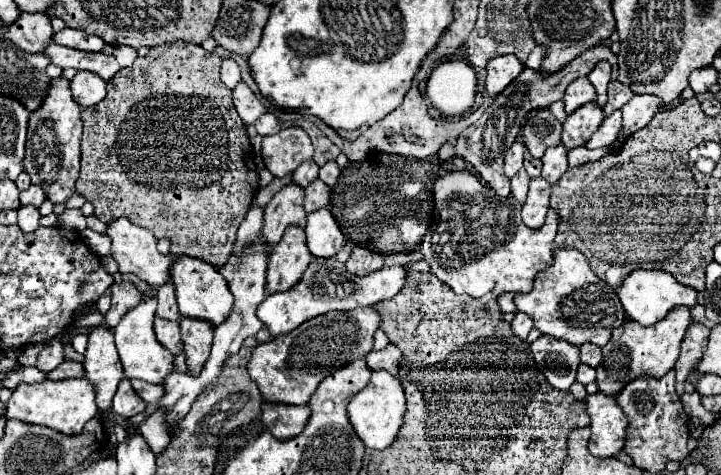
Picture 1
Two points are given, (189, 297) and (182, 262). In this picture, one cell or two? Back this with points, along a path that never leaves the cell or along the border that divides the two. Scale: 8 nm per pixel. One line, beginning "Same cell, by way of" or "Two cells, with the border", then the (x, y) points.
Same cell, by way of (187, 278)

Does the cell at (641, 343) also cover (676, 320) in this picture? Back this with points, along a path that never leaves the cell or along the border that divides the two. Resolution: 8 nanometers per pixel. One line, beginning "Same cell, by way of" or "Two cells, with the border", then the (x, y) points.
Same cell, by way of (660, 335)

